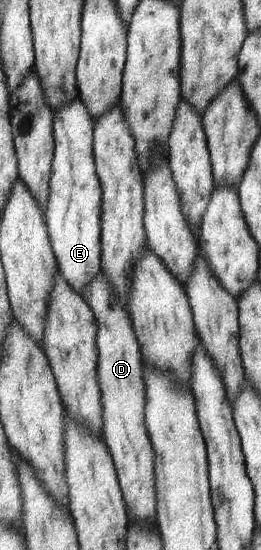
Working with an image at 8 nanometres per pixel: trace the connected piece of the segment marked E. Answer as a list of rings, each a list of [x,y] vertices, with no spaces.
[[[81,98],[75,99],[69,106],[55,112],[54,115],[54,165],[50,179],[50,203],[46,213],[46,222],[54,254],[58,257],[59,272],[75,293],[84,295],[86,288],[93,284],[102,271],[102,180],[98,176],[98,167],[94,156],[94,121]]]

